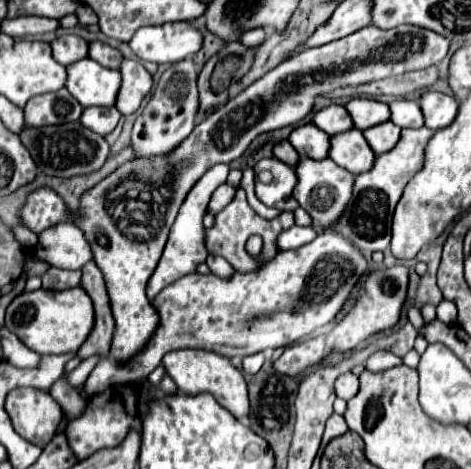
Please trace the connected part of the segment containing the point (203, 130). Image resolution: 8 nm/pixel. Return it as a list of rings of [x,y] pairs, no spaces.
[[[367,25],[349,37],[303,51],[265,73],[235,99],[229,99],[207,119],[203,119],[191,131],[189,139],[185,139],[185,143],[181,143],[181,147],[169,155],[169,159],[157,159],[153,167],[145,167],[141,159],[137,163],[131,159],[91,191],[87,191],[81,201],[81,207],[85,207],[85,219],[79,219],[75,225],[89,235],[93,261],[101,267],[107,281],[105,285],[115,317],[111,357],[125,365],[133,361],[155,335],[159,327],[159,313],[147,299],[147,283],[161,259],[169,227],[173,225],[185,195],[209,167],[241,157],[251,141],[261,133],[299,123],[313,111],[315,101],[325,93],[437,65],[447,51],[449,41],[429,29],[405,25],[381,31],[373,25]]]

